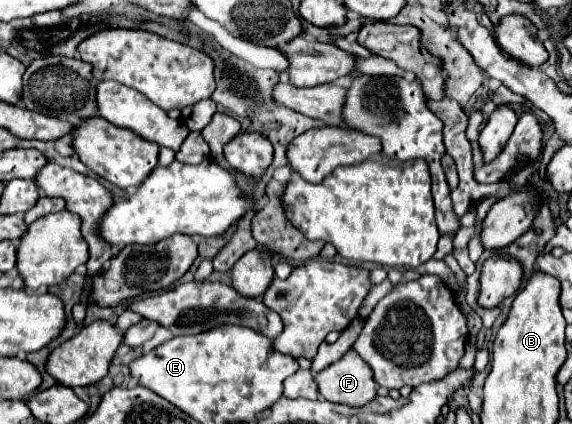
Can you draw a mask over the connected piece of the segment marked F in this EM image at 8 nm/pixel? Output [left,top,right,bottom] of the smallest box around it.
[315,350,377,408]

